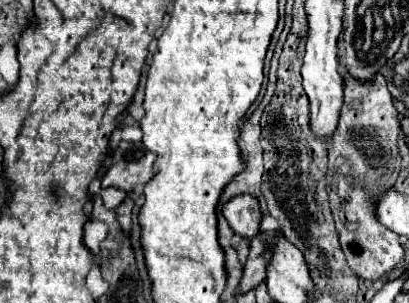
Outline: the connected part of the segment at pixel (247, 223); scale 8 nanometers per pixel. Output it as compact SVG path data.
M240 194L230 198L222 206L222 214L236 234L252 238L260 232L260 218L262 218L260 206L258 200L250 194Z

